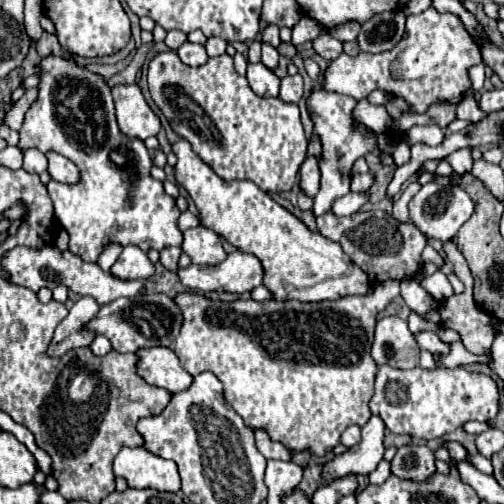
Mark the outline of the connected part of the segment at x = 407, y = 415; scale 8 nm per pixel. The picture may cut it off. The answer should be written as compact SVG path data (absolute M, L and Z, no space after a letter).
M380 366L376 374L374 396L370 398L370 410L384 420L388 430L396 434L430 440L440 438L470 420L492 420L498 412L498 386L490 376L470 372L466 368L400 370L392 366Z

